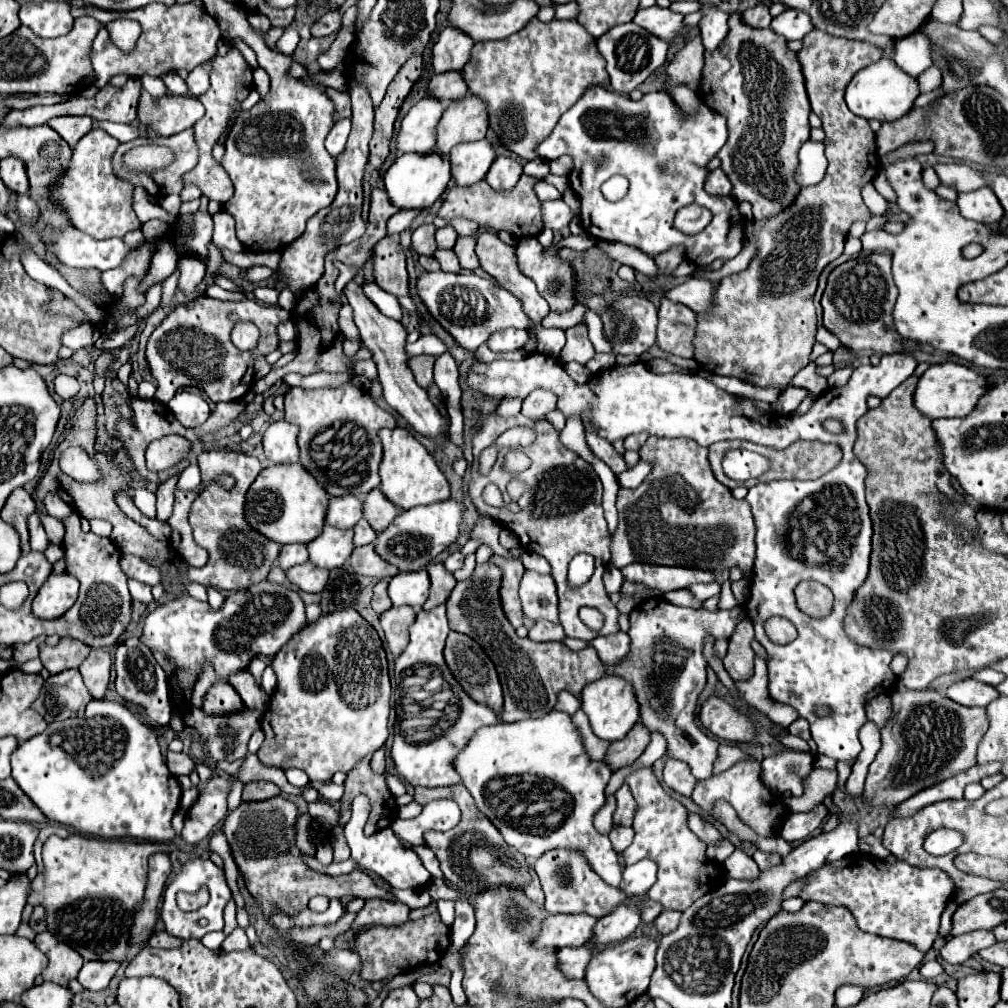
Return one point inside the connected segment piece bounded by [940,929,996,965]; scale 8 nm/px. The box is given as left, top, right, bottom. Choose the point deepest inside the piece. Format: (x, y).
(957, 949)

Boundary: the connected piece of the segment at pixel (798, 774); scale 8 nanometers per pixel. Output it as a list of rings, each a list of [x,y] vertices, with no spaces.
[[[790,749],[764,759],[761,762],[761,779],[764,785],[774,789],[776,796],[790,791],[792,796],[803,794],[803,778],[814,768],[814,757],[810,752]]]

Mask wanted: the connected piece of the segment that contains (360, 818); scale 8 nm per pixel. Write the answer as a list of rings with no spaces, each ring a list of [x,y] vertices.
[[[358,795],[354,799],[354,803],[352,803],[352,819],[344,827],[344,835],[346,835],[348,847],[352,851],[352,859],[356,859],[362,869],[372,871],[372,873],[380,875],[382,879],[386,879],[394,889],[416,889],[416,887],[424,887],[424,883],[430,881],[430,873],[424,869],[420,857],[410,847],[404,847],[402,841],[392,831],[386,831],[384,829],[380,833],[370,835],[370,837],[364,835],[363,830],[370,811],[371,806],[366,801],[366,797]]]

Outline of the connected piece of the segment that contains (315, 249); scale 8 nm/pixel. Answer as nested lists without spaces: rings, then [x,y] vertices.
[[[356,83],[350,87],[350,99],[352,99],[352,133],[350,141],[346,145],[346,151],[336,157],[336,173],[338,173],[338,195],[334,203],[326,209],[322,209],[318,215],[314,215],[302,237],[294,241],[294,245],[288,245],[282,253],[282,263],[278,269],[278,281],[292,291],[298,291],[302,287],[312,287],[324,273],[324,257],[344,243],[351,243],[365,233],[366,222],[362,219],[362,205],[364,189],[362,189],[362,177],[364,169],[368,165],[368,143],[372,137],[372,123],[374,123],[374,107],[370,93],[364,83]]]

